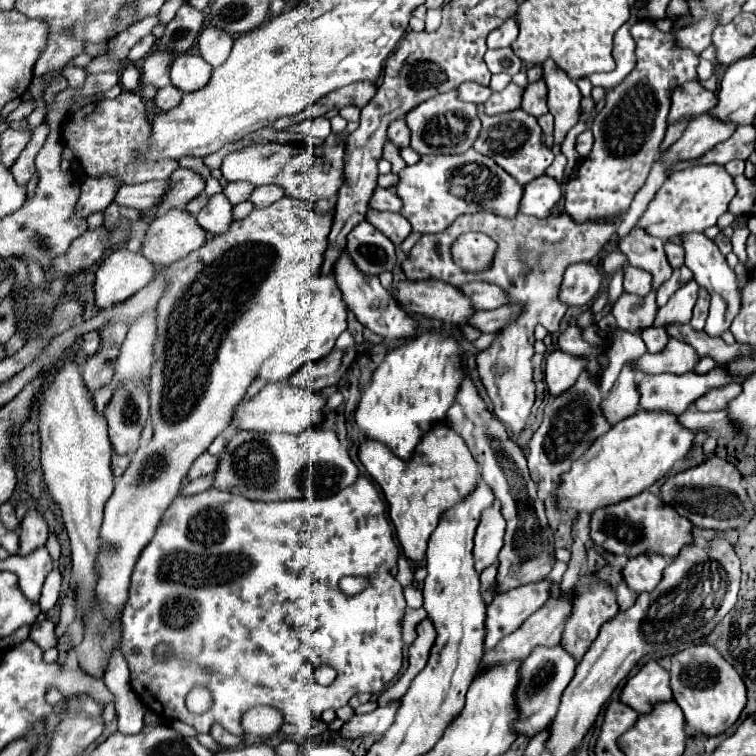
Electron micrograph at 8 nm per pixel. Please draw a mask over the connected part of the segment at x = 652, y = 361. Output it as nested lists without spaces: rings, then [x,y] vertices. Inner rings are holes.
[[[670,339],[668,345],[660,353],[644,353],[632,365],[642,375],[656,375],[656,373],[672,373],[682,375],[684,371],[692,371],[698,361],[696,351],[686,343],[678,343]]]

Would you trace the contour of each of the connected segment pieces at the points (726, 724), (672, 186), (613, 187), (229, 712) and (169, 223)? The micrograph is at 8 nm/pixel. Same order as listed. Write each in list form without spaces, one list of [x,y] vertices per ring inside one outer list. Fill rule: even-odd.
[[[692,645],[676,653],[670,667],[670,687],[684,711],[686,725],[708,737],[730,729],[746,707],[746,685],[740,673],[712,645]]]
[[[708,163],[698,167],[688,167],[672,173],[658,189],[654,199],[650,201],[646,213],[640,217],[638,227],[644,227],[650,235],[660,239],[678,237],[682,233],[698,231],[702,233],[706,227],[716,225],[718,217],[728,211],[728,203],[736,195],[734,179],[726,173],[724,165]]]
[[[638,21],[630,33],[636,43],[638,63],[620,85],[608,91],[606,103],[592,123],[594,147],[590,155],[580,161],[578,179],[564,185],[564,211],[576,223],[610,221],[630,207],[664,139],[672,91],[686,81],[698,79],[698,55],[678,51],[674,35],[658,31],[652,21]]]
[[[358,477],[358,481],[352,487],[346,487],[344,491],[340,491],[334,497],[312,499],[312,501],[308,501],[308,499],[294,501],[292,499],[292,501],[276,501],[276,503],[256,503],[256,501],[244,499],[240,495],[232,495],[228,491],[218,491],[218,489],[208,489],[208,491],[202,491],[192,497],[178,495],[172,501],[172,505],[166,509],[166,513],[162,515],[162,521],[156,529],[156,535],[152,537],[152,543],[148,543],[148,547],[144,547],[144,551],[140,553],[140,559],[138,559],[134,573],[132,573],[128,607],[124,607],[124,615],[122,615],[124,633],[122,633],[120,647],[122,647],[122,655],[124,655],[128,669],[130,669],[130,681],[134,681],[134,685],[132,685],[134,693],[150,711],[154,711],[158,717],[162,717],[166,721],[184,721],[184,723],[192,725],[198,733],[210,733],[210,727],[214,723],[218,723],[234,735],[244,735],[242,715],[248,709],[252,709],[254,705],[274,707],[282,713],[284,723],[298,723],[304,711],[314,711],[314,715],[322,715],[322,711],[326,711],[326,709],[344,707],[350,701],[350,697],[356,693],[378,695],[396,677],[396,673],[402,667],[402,637],[400,637],[400,627],[396,627],[396,619],[400,619],[400,611],[404,611],[406,601],[404,601],[402,585],[392,575],[392,569],[396,567],[398,555],[400,555],[400,549],[394,541],[392,527],[386,519],[384,501],[380,499],[380,493],[366,477]],[[348,575],[368,579],[368,587],[358,595],[342,593],[338,587],[338,581]],[[160,641],[166,641],[174,647],[174,653],[168,661],[158,661],[154,657],[155,646]],[[314,643],[318,645],[318,665],[330,665],[338,671],[338,677],[330,687],[322,687],[314,679],[316,661],[314,663],[310,661],[310,649]],[[132,649],[138,649],[140,653],[136,655],[136,653],[132,653]],[[196,685],[206,687],[214,699],[212,709],[202,715],[188,713],[188,709],[184,705],[186,695]]]
[[[172,209],[150,221],[142,255],[154,265],[170,265],[206,243],[206,231],[184,209]]]

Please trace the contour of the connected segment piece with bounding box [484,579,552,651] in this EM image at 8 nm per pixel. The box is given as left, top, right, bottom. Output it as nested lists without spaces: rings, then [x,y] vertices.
[[[548,579],[522,585],[506,593],[496,593],[494,599],[488,603],[486,611],[486,639],[484,649],[492,649],[516,631],[534,611],[538,611],[548,601],[548,591],[552,583]]]

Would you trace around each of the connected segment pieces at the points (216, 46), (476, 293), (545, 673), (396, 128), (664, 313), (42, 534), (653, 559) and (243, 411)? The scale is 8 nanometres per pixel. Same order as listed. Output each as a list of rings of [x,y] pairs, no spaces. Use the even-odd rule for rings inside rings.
[[[206,27],[198,39],[198,49],[200,49],[200,55],[212,67],[218,67],[228,59],[232,43],[234,43],[234,39],[226,31],[216,29],[216,27]]]
[[[476,281],[476,283],[468,283],[460,289],[468,291],[468,295],[472,295],[472,303],[476,303],[476,309],[496,309],[496,307],[510,303],[510,295],[502,287],[492,285],[492,283]]]
[[[560,645],[558,647],[536,647],[536,651],[532,651],[532,655],[526,661],[522,661],[520,681],[514,693],[518,717],[512,721],[512,731],[518,737],[522,735],[530,739],[542,729],[546,729],[548,723],[552,723],[552,719],[556,717],[558,705],[560,705],[560,697],[574,675],[574,667],[576,667],[576,661],[572,659],[572,655],[566,655],[566,651]]]
[[[394,119],[388,127],[388,137],[396,143],[396,147],[406,147],[410,143],[410,137],[408,137],[408,127],[402,119]]]
[[[688,281],[684,287],[680,287],[670,301],[658,309],[654,327],[668,327],[668,323],[688,323],[692,319],[692,309],[698,299],[698,283]]]
[[[34,505],[28,507],[20,525],[20,555],[28,555],[32,549],[44,545],[48,535],[50,531],[44,515]]]
[[[638,555],[636,559],[628,559],[622,569],[622,579],[630,591],[640,595],[644,591],[652,591],[660,583],[664,567],[666,561],[660,559],[660,555]]]
[[[268,383],[258,395],[252,399],[244,399],[236,405],[232,413],[232,421],[238,431],[260,431],[260,433],[292,433],[298,435],[306,431],[310,425],[322,423],[322,409],[328,397],[320,393],[308,393],[304,389],[294,389],[284,383]]]

